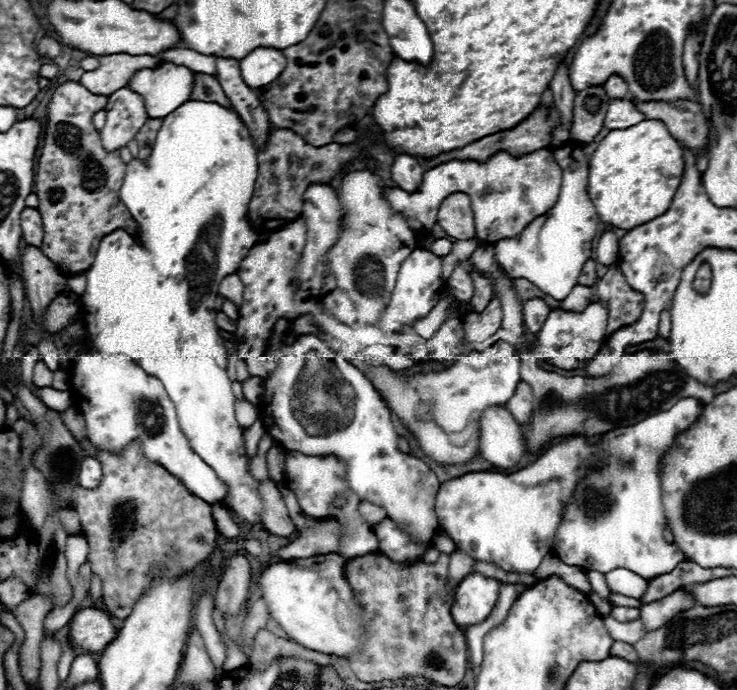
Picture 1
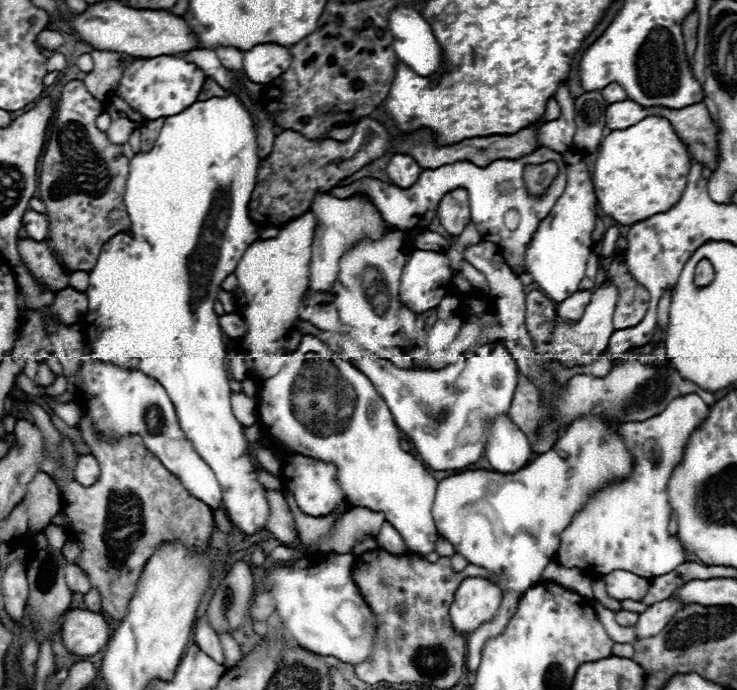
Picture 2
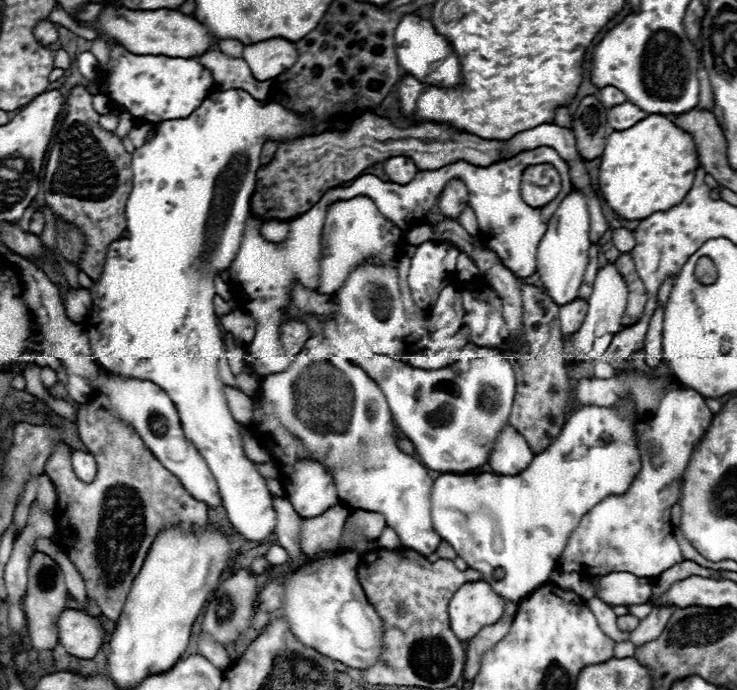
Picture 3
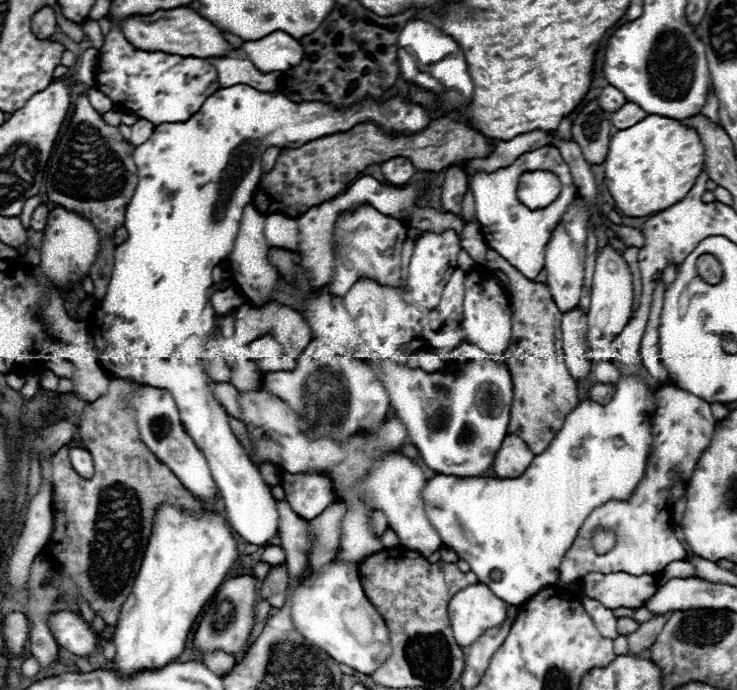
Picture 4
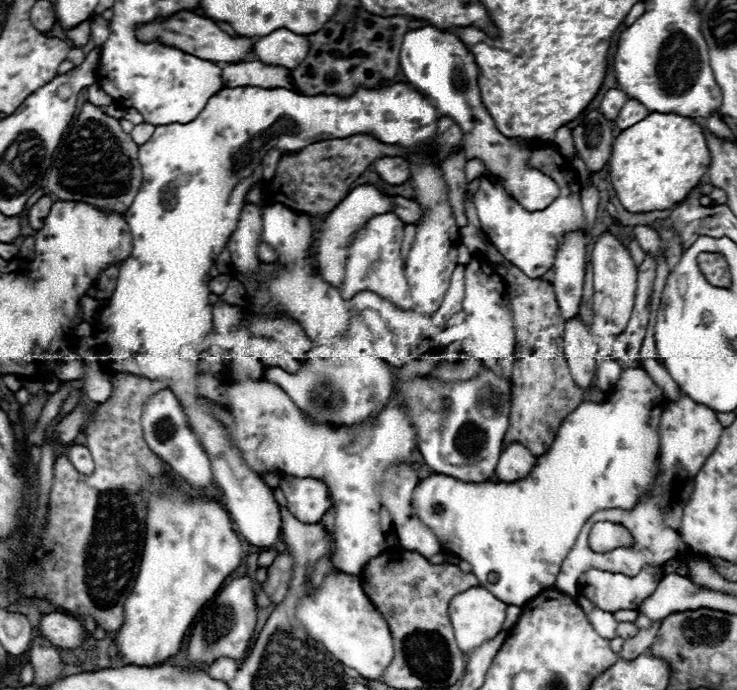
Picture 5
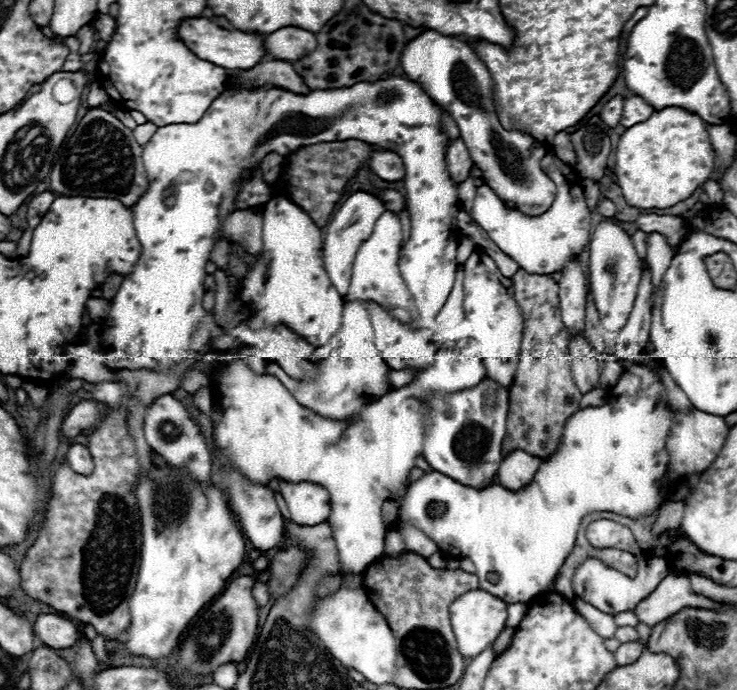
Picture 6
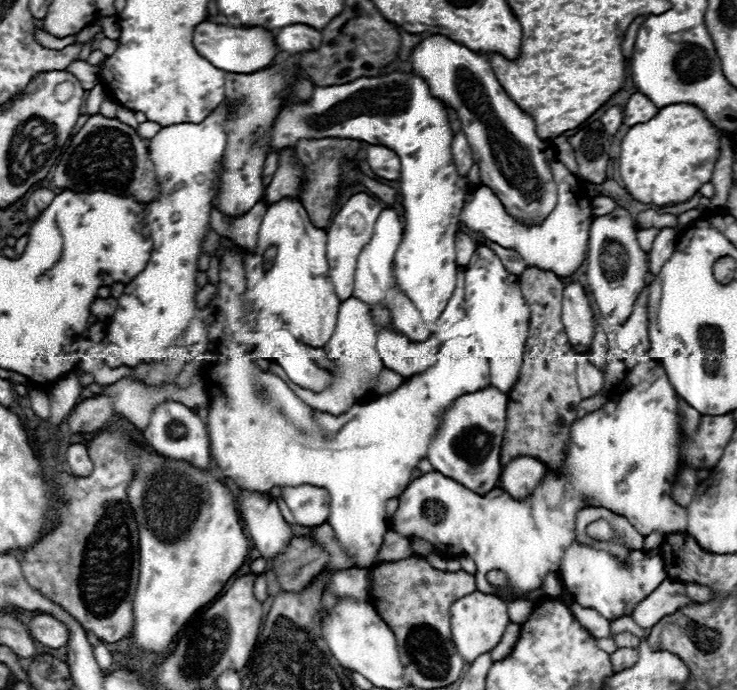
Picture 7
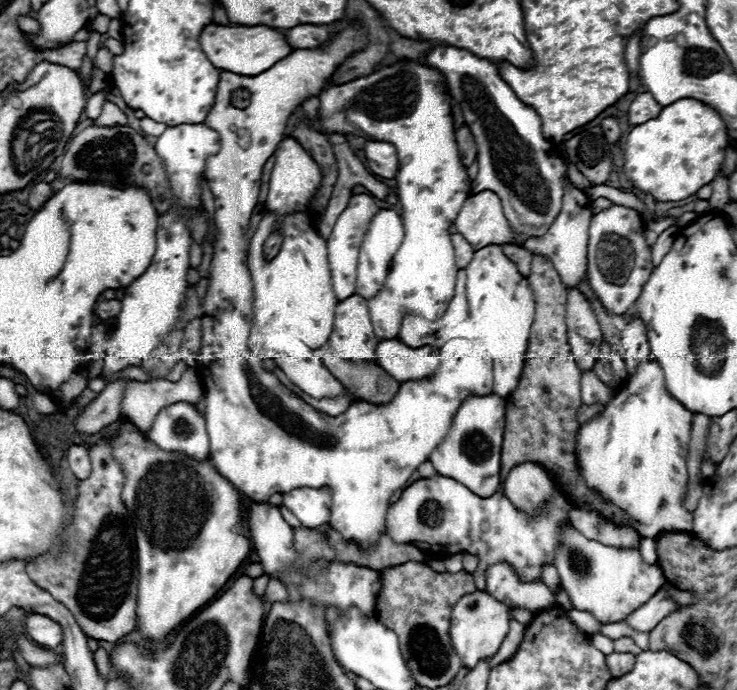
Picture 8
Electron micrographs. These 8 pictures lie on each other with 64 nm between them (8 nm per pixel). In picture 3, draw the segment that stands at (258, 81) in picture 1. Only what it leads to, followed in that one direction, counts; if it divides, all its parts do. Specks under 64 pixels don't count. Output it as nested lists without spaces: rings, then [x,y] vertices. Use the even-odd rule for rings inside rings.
[[[270,38],[254,46],[244,46],[242,58],[246,60],[254,78],[270,80],[288,70],[290,66],[294,66],[298,52],[294,50],[294,42],[282,38]]]

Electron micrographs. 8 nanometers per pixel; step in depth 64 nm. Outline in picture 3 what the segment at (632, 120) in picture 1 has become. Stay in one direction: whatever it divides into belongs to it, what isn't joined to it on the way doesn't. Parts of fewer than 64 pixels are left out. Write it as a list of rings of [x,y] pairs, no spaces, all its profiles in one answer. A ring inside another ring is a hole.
[[[624,102],[624,104],[618,104],[608,110],[608,126],[612,126],[614,130],[626,130],[646,116],[648,116],[648,112],[644,112],[636,104]]]

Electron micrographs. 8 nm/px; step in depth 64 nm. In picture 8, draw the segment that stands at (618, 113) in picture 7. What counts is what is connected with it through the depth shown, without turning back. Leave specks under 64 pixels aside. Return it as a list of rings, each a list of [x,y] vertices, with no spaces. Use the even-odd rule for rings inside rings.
[[[608,116],[608,118],[602,120],[602,130],[604,130],[606,140],[610,144],[614,144],[620,138],[620,124],[618,124],[618,120],[614,116]]]

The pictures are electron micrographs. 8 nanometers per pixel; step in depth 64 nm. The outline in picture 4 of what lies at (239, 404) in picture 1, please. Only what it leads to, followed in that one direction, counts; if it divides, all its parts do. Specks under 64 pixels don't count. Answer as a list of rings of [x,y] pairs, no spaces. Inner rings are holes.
[[[216,384],[214,386],[214,392],[218,396],[218,400],[222,402],[222,406],[226,408],[226,412],[234,418],[242,418],[242,412],[240,412],[240,406],[238,406],[238,390],[232,386],[232,384]]]

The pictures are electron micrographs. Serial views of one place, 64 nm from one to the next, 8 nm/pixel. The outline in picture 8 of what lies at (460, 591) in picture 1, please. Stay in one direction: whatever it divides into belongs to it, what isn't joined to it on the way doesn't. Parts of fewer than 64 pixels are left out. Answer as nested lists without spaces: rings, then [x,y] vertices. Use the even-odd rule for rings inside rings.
[[[472,592],[462,596],[454,606],[452,606],[452,620],[450,620],[450,638],[456,654],[462,658],[462,664],[468,668],[474,668],[480,658],[490,658],[496,654],[500,648],[502,640],[508,634],[508,606],[498,602],[486,592]]]

